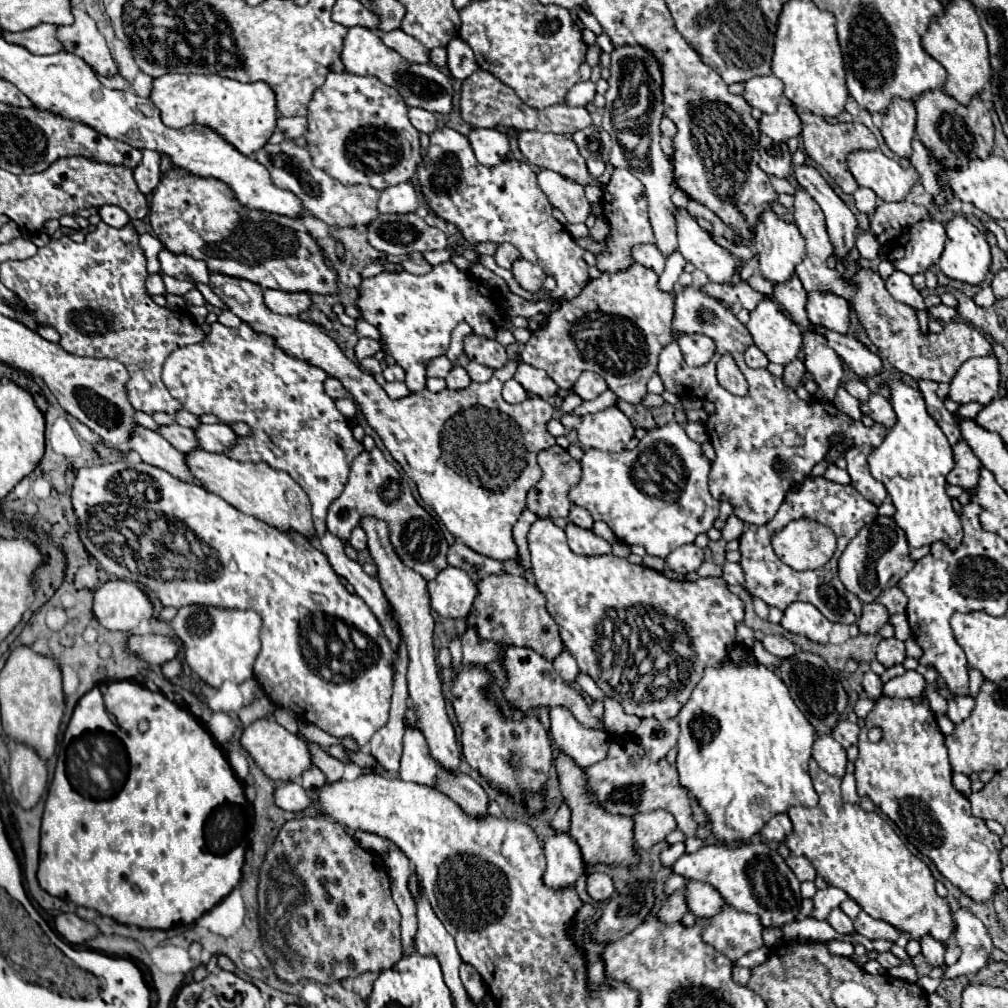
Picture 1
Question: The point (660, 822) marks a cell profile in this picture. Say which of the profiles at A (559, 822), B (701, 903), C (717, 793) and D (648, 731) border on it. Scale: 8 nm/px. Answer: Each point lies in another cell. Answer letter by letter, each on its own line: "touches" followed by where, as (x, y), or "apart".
A: apart
B: apart
C: apart
D: apart

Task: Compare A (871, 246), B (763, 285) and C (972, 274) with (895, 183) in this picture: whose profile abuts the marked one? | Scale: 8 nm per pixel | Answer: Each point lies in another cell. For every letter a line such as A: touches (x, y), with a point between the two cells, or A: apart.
A: apart
B: apart
C: apart

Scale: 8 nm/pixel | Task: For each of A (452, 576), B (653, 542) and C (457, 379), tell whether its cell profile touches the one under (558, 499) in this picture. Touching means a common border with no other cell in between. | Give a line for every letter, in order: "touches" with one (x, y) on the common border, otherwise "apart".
A: apart
B: touches (574, 483)
C: apart

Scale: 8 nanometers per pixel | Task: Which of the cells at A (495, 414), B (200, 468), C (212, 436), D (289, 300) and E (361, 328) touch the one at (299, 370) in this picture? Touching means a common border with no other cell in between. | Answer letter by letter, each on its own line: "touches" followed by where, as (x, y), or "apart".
A: touches (283, 350)
B: touches (290, 476)
C: touches (231, 444)
D: apart
E: apart

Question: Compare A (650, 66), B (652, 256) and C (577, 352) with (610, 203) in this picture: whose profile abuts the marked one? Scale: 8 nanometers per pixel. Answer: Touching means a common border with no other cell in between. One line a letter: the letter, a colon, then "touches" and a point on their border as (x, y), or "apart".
A: touches (645, 196)
B: touches (638, 245)
C: touches (619, 270)

